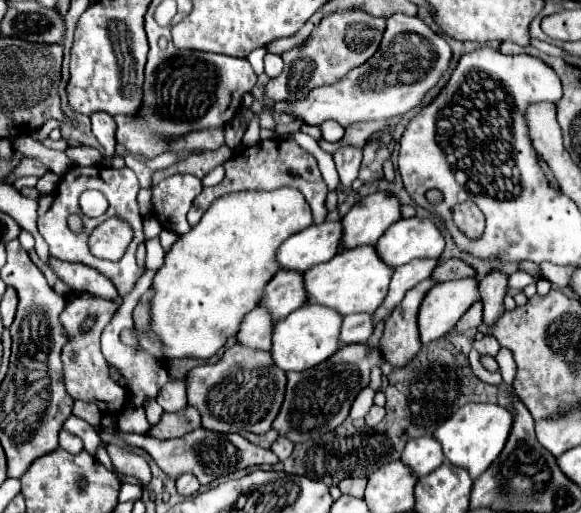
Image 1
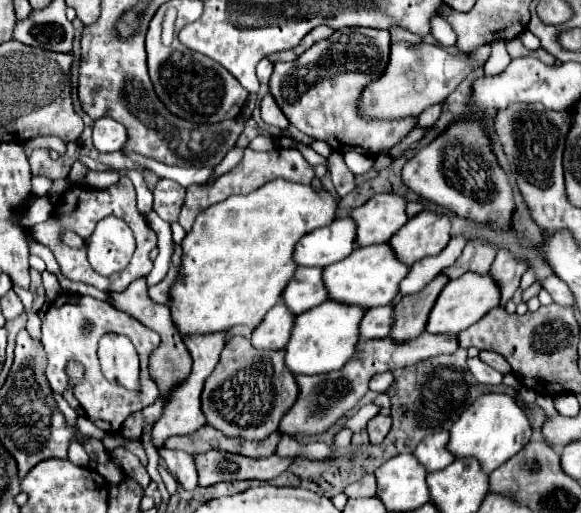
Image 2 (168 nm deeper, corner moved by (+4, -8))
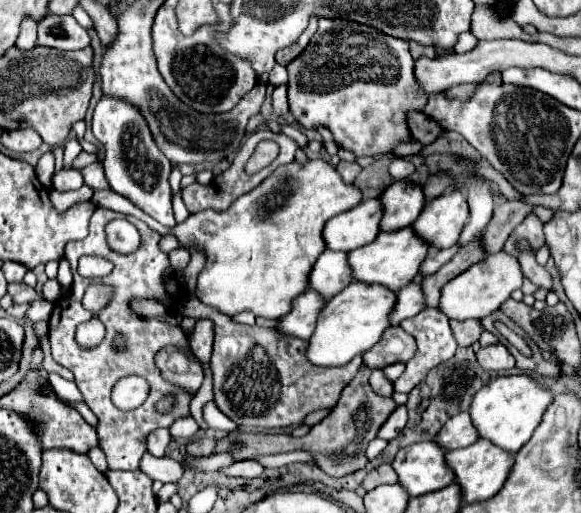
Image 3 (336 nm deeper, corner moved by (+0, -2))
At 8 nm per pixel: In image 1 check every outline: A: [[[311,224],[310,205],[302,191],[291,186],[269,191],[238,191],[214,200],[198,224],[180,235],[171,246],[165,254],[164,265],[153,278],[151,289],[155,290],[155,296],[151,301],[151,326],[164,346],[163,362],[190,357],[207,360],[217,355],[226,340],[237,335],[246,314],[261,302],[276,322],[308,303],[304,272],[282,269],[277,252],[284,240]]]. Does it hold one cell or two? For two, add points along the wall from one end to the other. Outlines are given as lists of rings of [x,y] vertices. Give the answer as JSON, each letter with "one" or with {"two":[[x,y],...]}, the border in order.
{"A":{"two":[[281,269],[265,284],[262,301]]}}

